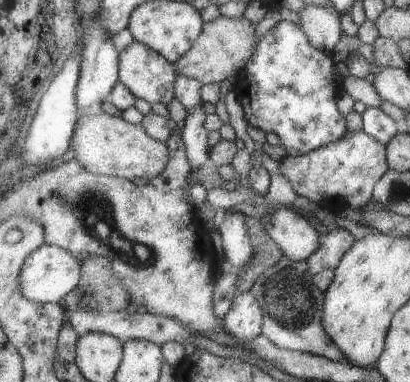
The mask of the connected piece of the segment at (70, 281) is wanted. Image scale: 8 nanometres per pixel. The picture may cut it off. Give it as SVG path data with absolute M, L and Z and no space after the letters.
M44 243L26 259L22 268L21 290L26 298L38 303L63 303L63 300L81 283L82 264L72 252L56 245Z

